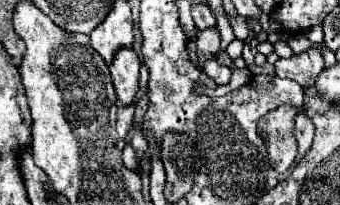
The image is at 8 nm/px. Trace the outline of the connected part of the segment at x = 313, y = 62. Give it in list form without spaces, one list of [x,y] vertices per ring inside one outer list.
[[[315,46],[301,52],[301,54],[293,54],[291,58],[279,58],[275,62],[277,76],[295,80],[303,88],[311,86],[321,70],[323,70],[323,54]]]

